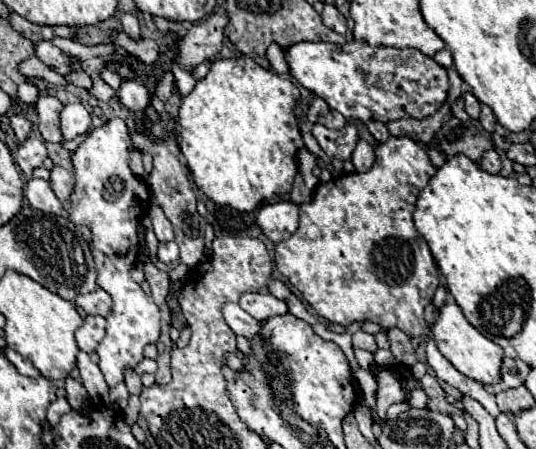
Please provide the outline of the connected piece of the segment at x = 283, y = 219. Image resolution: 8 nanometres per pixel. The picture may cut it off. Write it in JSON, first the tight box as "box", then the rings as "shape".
{"box":[257,201,299,243],"shape":[[[293,201],[263,205],[257,215],[257,223],[273,243],[285,241],[295,233],[299,225],[299,205]]]}

